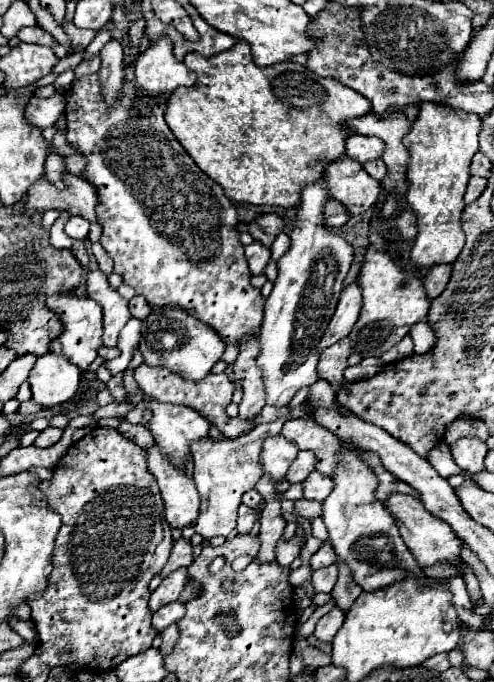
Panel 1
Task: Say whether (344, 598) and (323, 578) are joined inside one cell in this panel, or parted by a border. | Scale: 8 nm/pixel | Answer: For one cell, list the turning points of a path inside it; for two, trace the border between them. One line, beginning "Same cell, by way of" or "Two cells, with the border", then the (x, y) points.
Two cells, with the border (331, 593), (332, 589), (334, 589), (334, 587), (336, 586), (336, 581), (339, 575), (337, 562)

